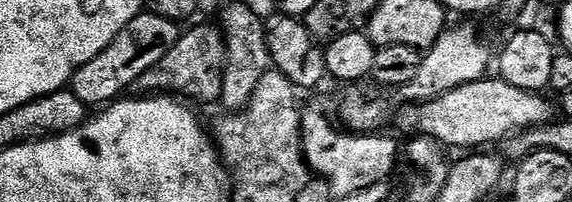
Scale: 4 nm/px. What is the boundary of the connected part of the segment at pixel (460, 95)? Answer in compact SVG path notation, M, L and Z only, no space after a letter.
M499 78L475 80L433 100L406 105L408 107L400 112L400 128L408 138L419 133L448 150L480 150L483 144L499 145L507 136L549 123L553 119L552 108L544 98L534 92L518 90Z

